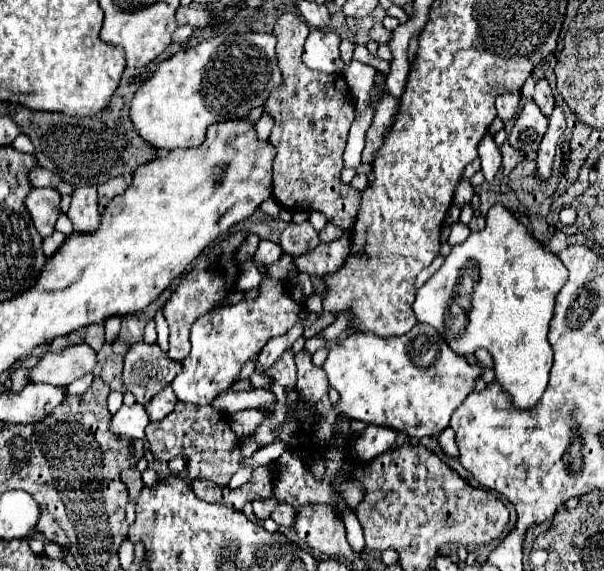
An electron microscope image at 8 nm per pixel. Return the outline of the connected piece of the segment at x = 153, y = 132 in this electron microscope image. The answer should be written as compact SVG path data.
M247 33L247 35L215 35L191 49L175 53L171 59L163 61L155 75L147 79L131 103L131 119L153 147L175 149L175 147L199 147L205 139L205 131L211 123L245 119L251 109L261 107L273 89L283 85L283 73L277 67L275 53L277 37L269 33Z

